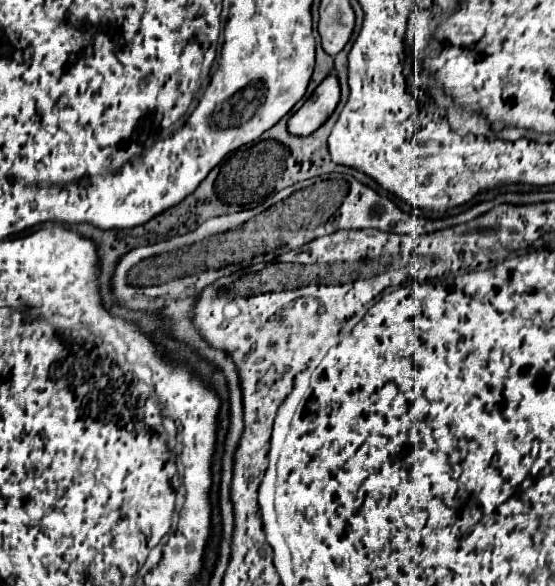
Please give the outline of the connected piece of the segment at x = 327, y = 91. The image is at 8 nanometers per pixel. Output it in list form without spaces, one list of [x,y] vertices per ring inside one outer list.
[[[333,71],[321,81],[321,85],[303,103],[303,107],[289,119],[289,131],[293,135],[303,135],[303,137],[313,133],[329,119],[339,99],[341,99],[341,87],[339,87],[337,73]]]

